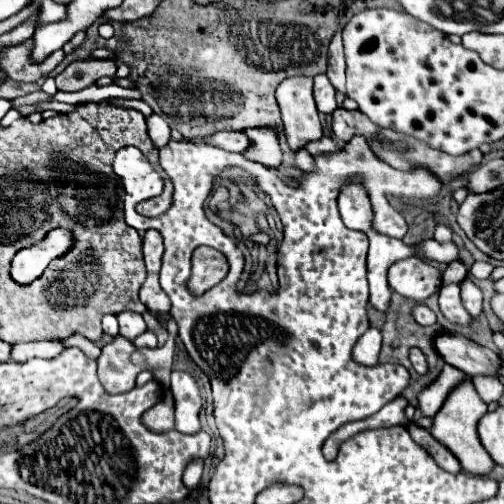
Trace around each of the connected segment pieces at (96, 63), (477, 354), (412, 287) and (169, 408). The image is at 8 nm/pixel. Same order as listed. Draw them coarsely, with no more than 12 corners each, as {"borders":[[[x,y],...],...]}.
{"borders":[[[74,60],[56,76],[62,92],[114,78],[114,60]],[[442,332],[436,350],[468,378],[500,376],[500,356]],[[422,258],[390,266],[394,292],[416,302],[434,294],[442,274]],[[171,393],[142,414],[142,424],[154,432],[174,428]]]}

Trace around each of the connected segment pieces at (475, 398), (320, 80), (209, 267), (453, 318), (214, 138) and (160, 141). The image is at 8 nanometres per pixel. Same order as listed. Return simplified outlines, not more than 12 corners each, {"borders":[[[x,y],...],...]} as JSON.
{"borders":[[[470,380],[446,398],[430,428],[462,470],[486,476],[496,466],[478,440],[486,414]],[[326,74],[314,78],[314,100],[320,112],[336,110],[336,90]],[[210,246],[194,250],[192,292],[216,286],[228,260]],[[459,284],[443,285],[438,304],[452,324],[474,318],[462,304]],[[214,132],[202,142],[228,152],[248,148],[242,132]],[[158,114],[146,118],[154,148],[170,142],[170,126]]]}

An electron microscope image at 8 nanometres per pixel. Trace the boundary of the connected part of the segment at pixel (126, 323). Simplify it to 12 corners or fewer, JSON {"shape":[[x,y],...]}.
{"shape":[[134,312],[118,314],[120,334],[134,340],[146,330]]}

